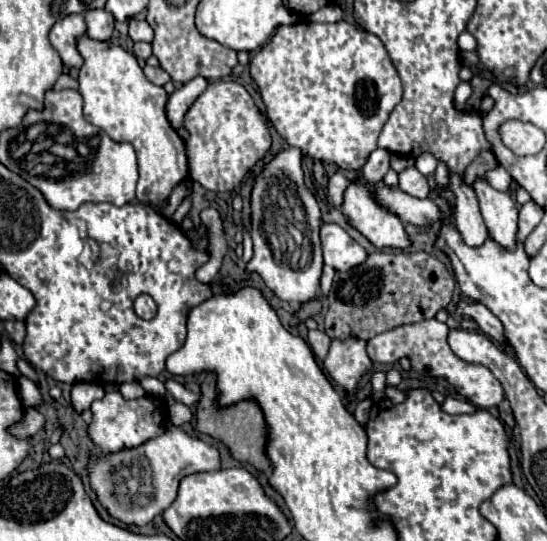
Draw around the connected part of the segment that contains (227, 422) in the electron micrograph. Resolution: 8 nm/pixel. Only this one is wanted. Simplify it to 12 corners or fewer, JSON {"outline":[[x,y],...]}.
{"outline":[[215,375],[201,383],[197,431],[231,457],[267,471],[267,429],[255,401],[215,407]]}

